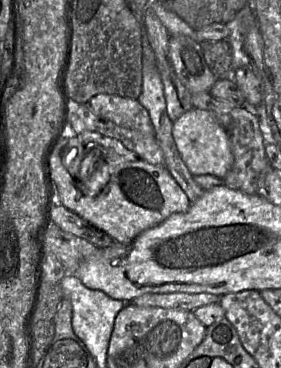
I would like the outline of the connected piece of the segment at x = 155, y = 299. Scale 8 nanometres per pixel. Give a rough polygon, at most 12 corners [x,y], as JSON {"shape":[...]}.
{"shape":[[146,293],[128,303],[193,312],[219,303],[211,293]]}

